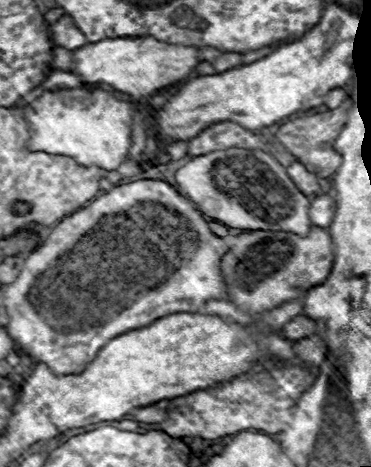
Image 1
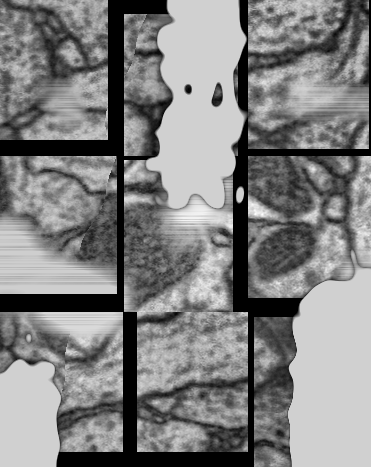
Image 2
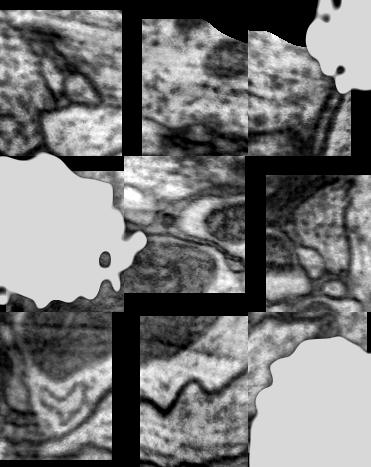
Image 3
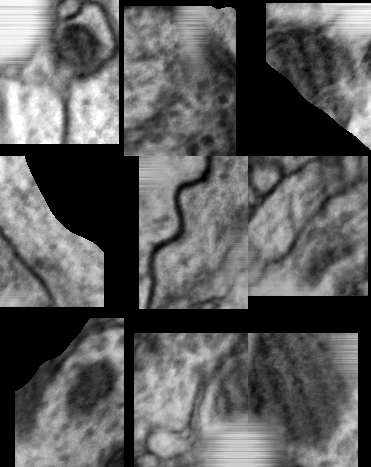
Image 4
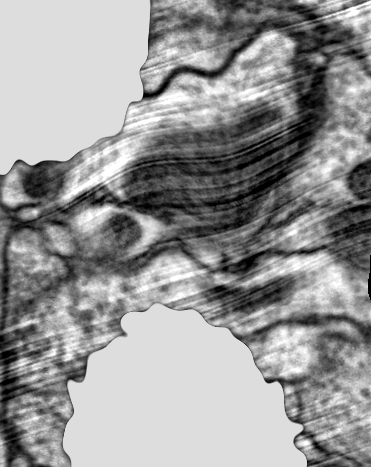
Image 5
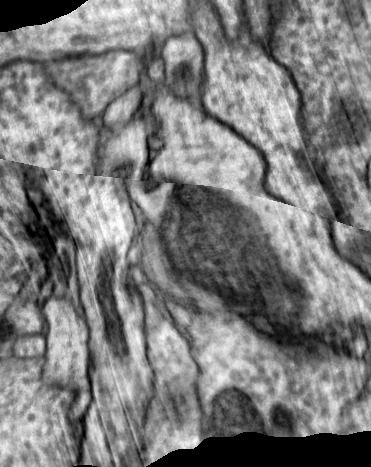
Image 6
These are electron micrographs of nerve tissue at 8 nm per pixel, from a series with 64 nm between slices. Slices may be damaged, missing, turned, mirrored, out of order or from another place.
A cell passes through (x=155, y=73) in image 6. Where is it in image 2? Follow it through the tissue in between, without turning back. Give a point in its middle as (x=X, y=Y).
(x=336, y=208)

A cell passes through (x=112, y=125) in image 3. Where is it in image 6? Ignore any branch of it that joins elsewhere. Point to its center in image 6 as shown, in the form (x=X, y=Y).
(x=67, y=355)

